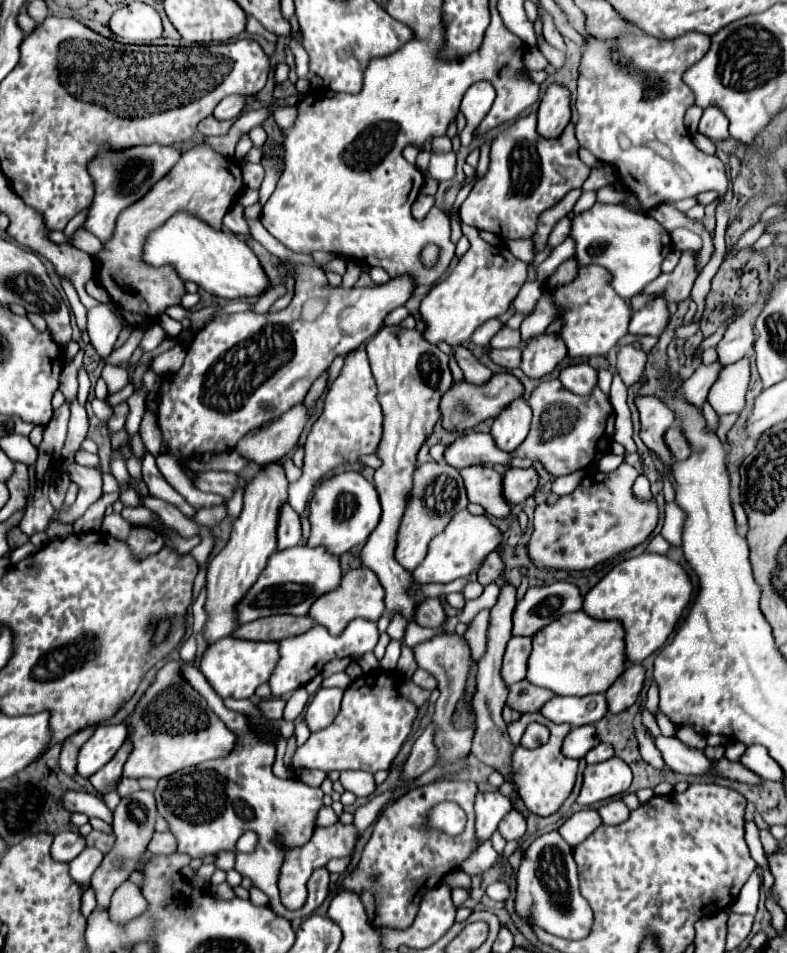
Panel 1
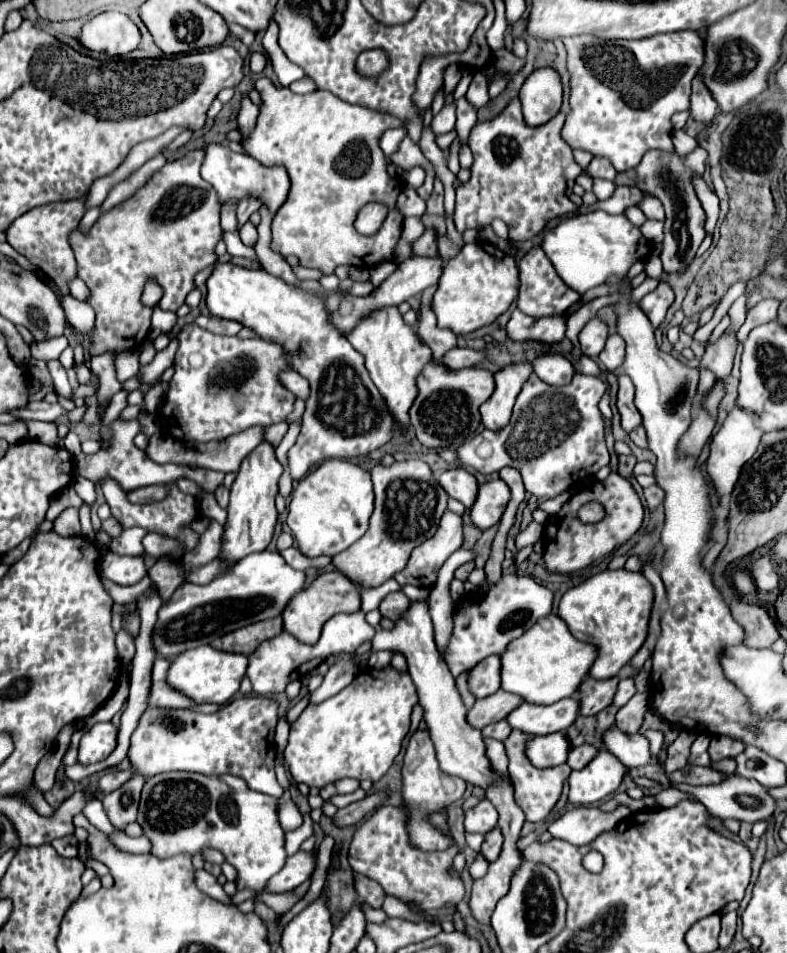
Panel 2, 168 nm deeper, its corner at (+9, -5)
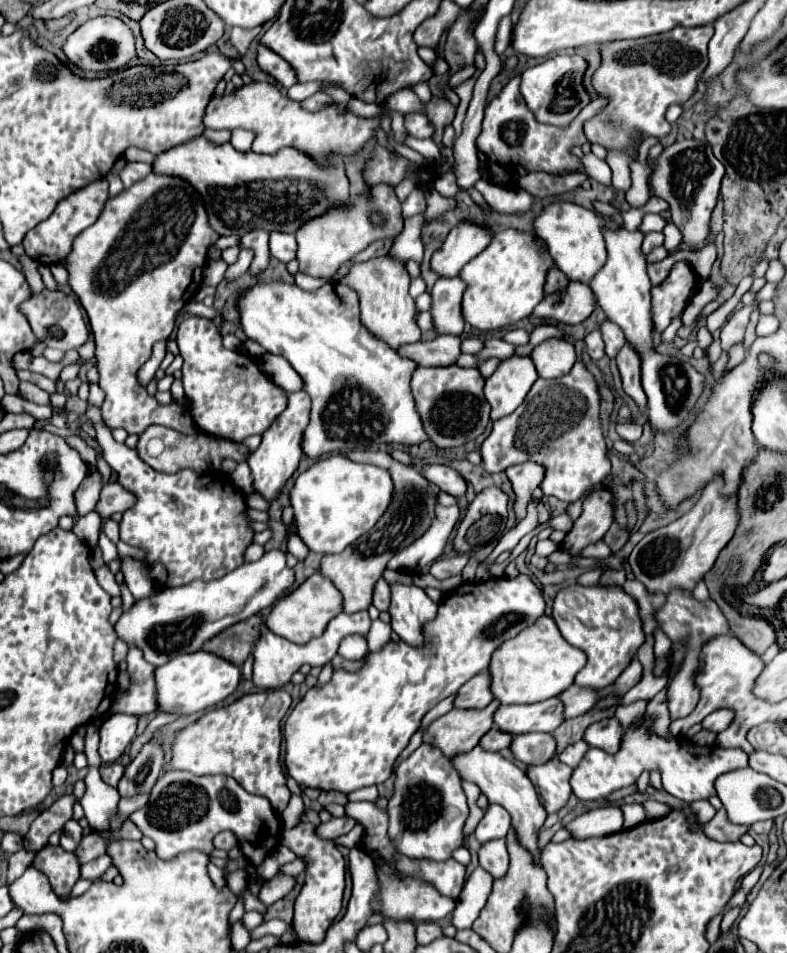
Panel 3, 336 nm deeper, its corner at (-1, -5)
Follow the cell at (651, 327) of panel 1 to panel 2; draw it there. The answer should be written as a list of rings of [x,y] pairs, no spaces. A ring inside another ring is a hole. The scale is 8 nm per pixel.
[[[661,280],[659,286],[657,286],[653,292],[649,292],[649,294],[639,302],[641,308],[643,308],[643,312],[649,316],[651,324],[653,324],[655,328],[665,320],[667,308],[673,304],[673,298],[675,298],[673,288],[671,288],[665,280]]]

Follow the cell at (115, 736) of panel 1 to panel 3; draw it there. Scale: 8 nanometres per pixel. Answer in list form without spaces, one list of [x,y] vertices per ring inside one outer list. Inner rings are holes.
[[[113,714],[109,716],[101,730],[101,742],[99,742],[99,756],[105,764],[115,762],[131,744],[133,736],[135,736],[135,728],[137,728],[137,716],[129,716],[129,714]]]

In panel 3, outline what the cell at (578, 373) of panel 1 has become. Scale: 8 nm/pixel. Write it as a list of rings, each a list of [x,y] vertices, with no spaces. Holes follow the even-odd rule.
[[[551,338],[551,340],[541,342],[531,352],[531,360],[535,362],[541,378],[561,378],[571,372],[577,360],[577,354],[569,340]]]

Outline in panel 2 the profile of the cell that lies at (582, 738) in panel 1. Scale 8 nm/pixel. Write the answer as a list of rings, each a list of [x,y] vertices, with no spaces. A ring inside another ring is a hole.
[[[563,732],[531,738],[525,744],[525,756],[535,768],[559,766],[567,760],[567,752],[569,752],[569,742]]]

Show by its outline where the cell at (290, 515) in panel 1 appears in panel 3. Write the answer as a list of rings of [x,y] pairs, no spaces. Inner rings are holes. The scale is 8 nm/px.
[[[293,534],[291,538],[289,538],[289,552],[295,556],[295,558],[299,558],[299,560],[305,560],[305,556],[307,556],[307,546],[305,546],[305,542],[297,536],[297,534]]]

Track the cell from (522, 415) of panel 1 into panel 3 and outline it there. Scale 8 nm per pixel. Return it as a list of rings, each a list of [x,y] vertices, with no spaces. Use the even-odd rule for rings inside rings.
[[[511,356],[485,382],[485,398],[491,404],[491,420],[509,416],[527,396],[533,382],[539,378],[529,356]]]

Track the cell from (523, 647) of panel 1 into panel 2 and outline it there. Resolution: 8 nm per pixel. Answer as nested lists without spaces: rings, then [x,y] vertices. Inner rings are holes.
[[[487,656],[479,666],[473,666],[469,672],[469,688],[471,694],[479,700],[499,690],[501,676],[499,676],[499,656]]]

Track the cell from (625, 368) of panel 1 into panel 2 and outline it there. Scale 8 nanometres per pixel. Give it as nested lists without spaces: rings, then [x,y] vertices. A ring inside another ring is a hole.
[[[609,334],[603,352],[599,354],[601,362],[605,364],[607,370],[617,370],[623,364],[625,358],[625,342],[619,334]]]

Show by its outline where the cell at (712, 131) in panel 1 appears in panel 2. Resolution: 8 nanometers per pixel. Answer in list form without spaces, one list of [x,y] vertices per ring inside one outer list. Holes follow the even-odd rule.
[[[699,74],[693,78],[693,94],[691,94],[689,112],[701,124],[711,122],[717,114],[717,102],[715,98],[711,98],[711,92],[707,90],[707,86],[703,86],[703,80],[699,78]]]

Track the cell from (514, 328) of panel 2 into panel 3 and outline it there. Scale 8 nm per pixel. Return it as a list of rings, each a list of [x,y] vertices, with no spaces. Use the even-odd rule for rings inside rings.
[[[569,282],[565,294],[543,298],[531,316],[539,320],[557,320],[563,324],[581,324],[591,316],[595,306],[597,300],[589,284]]]

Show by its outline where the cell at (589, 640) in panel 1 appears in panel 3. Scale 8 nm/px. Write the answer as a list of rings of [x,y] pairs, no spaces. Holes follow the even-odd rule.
[[[541,616],[529,630],[517,634],[517,638],[503,642],[493,654],[489,666],[491,690],[501,704],[533,704],[547,698],[555,698],[565,692],[579,670],[587,664],[587,654],[571,646],[559,632],[551,616]]]

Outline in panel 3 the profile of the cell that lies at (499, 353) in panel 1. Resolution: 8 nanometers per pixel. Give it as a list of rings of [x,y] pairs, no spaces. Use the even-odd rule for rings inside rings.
[[[435,338],[431,342],[415,342],[399,350],[401,356],[417,362],[419,366],[453,366],[461,356],[461,338]]]

